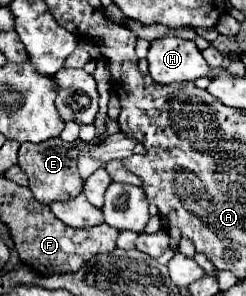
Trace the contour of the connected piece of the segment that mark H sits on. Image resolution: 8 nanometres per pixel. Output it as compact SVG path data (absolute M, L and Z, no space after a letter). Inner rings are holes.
M161 37L151 41L147 63L149 75L161 85L195 81L211 71L195 41L181 37Z

